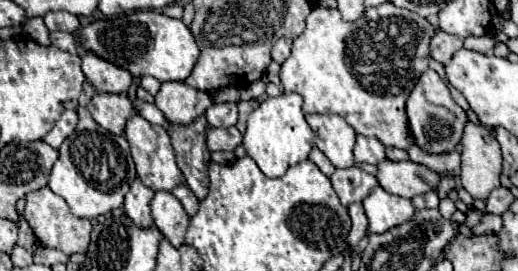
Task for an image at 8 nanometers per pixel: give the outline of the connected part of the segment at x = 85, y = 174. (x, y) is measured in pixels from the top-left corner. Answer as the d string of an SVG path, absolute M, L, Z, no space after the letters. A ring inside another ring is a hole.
M84 83L80 105L78 105L80 121L76 125L76 133L72 133L62 143L60 157L52 165L52 171L48 177L48 187L68 203L70 211L76 217L86 217L86 219L94 219L116 207L122 207L124 195L130 189L128 185L130 165L134 165L128 141L120 135L114 135L102 129L88 113L88 101L92 99L94 93L96 93L94 87L90 83Z

